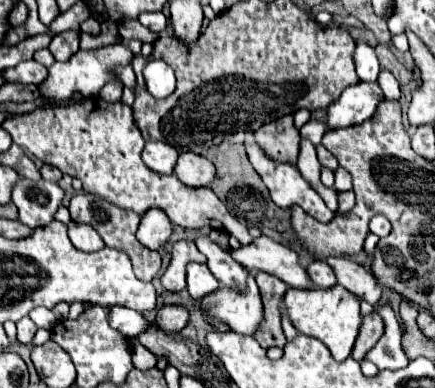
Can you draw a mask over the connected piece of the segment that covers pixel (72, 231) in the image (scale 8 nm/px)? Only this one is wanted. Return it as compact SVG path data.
M74 221L68 223L68 237L82 251L96 251L104 247L104 241L100 239L100 235L90 225L84 225L84 223L74 223Z

